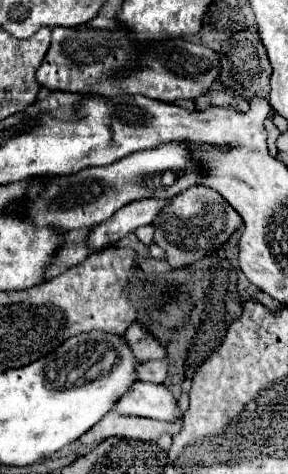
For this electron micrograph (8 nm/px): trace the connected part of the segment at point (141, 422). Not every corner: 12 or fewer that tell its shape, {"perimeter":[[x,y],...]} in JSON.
{"perimeter":[[107,413],[79,439],[91,445],[107,437],[157,443],[177,435],[183,417],[153,421]]}

